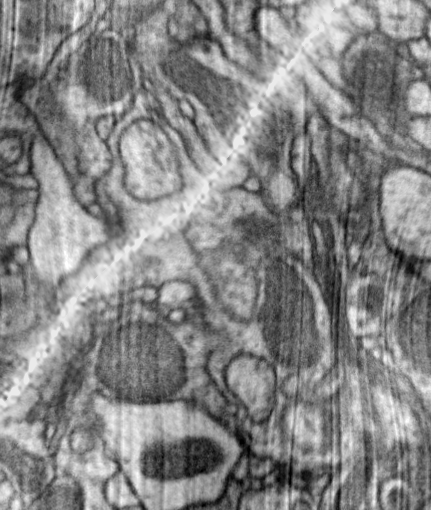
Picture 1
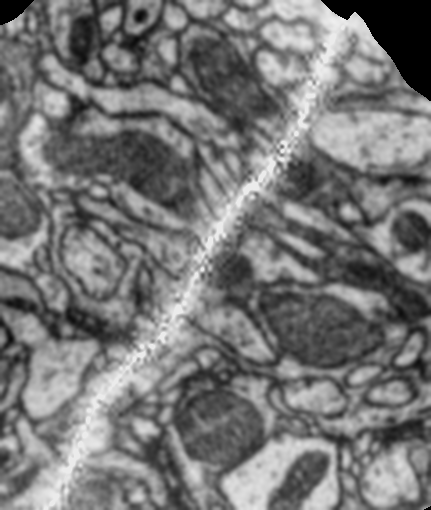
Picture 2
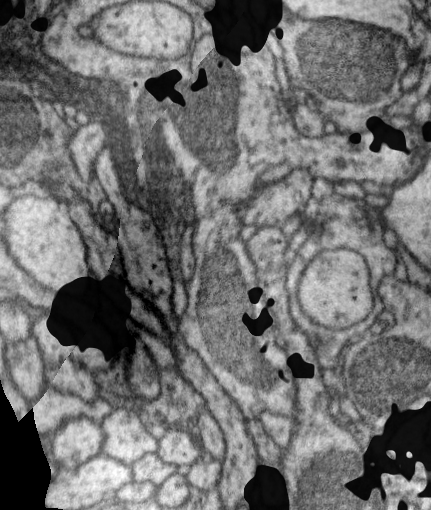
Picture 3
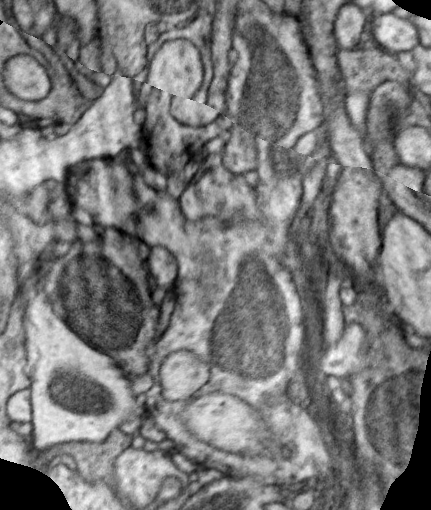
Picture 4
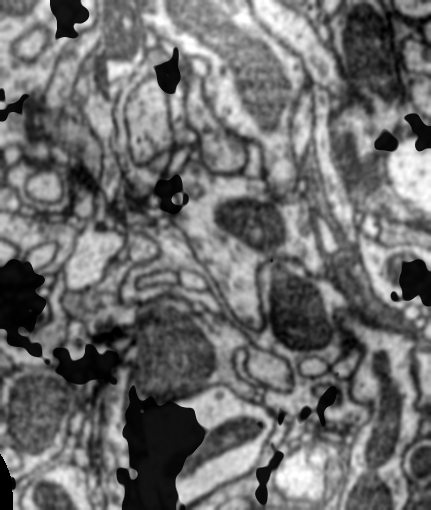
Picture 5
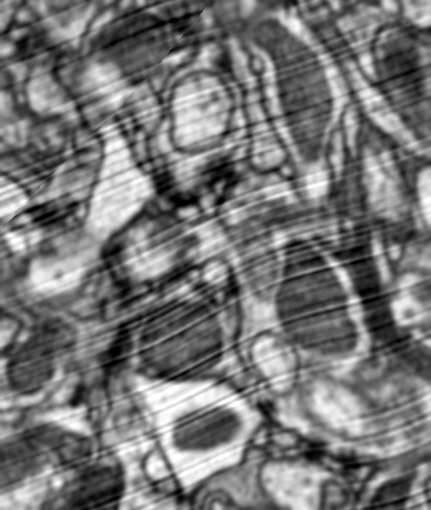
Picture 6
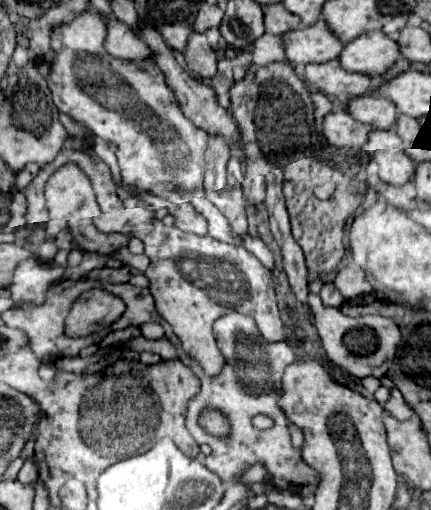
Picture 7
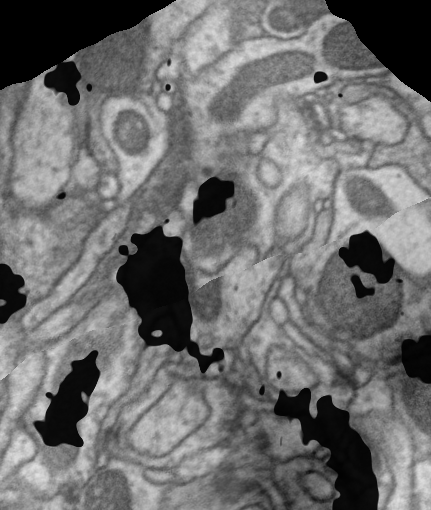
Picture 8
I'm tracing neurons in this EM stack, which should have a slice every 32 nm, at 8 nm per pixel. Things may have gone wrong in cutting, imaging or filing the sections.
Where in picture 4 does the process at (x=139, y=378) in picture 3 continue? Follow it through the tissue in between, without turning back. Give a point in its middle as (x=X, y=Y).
(x=390, y=100)

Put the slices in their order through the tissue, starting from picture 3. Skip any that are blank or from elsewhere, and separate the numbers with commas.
3, 4, 6, 1, 2, 5, 8, 7

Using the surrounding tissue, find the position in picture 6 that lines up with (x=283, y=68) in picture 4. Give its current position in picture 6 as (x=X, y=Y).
(x=302, y=54)

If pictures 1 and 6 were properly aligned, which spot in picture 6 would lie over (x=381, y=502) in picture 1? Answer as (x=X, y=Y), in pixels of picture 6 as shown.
(x=428, y=500)

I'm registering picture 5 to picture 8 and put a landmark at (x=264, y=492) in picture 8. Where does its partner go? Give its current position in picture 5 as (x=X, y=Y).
(x=64, y=210)

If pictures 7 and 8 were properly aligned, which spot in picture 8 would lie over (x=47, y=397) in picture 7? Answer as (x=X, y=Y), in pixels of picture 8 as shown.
(x=381, y=365)

